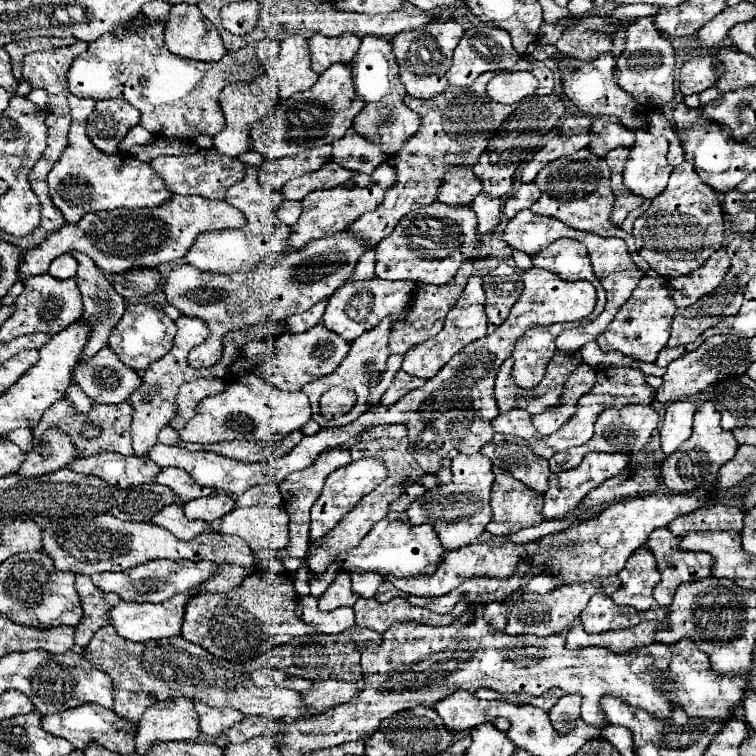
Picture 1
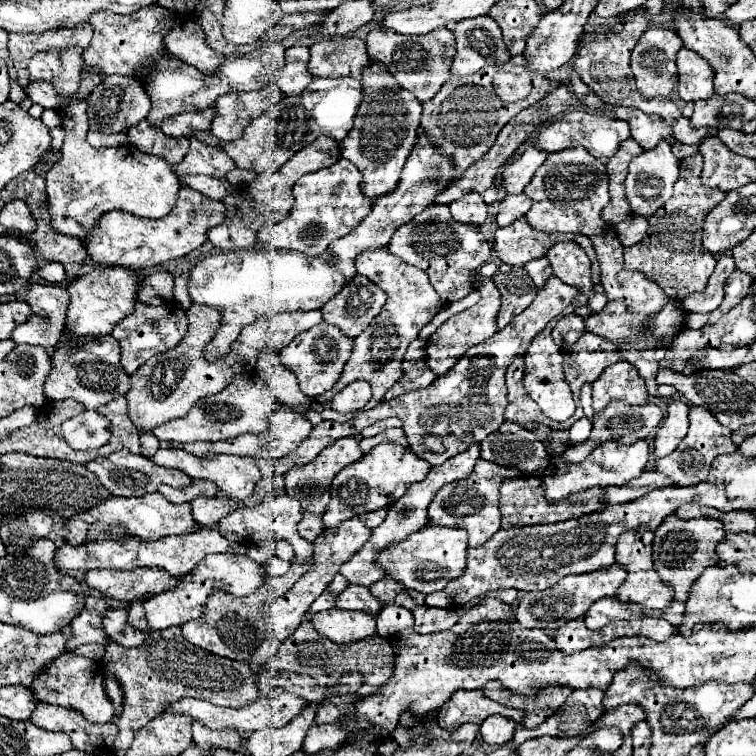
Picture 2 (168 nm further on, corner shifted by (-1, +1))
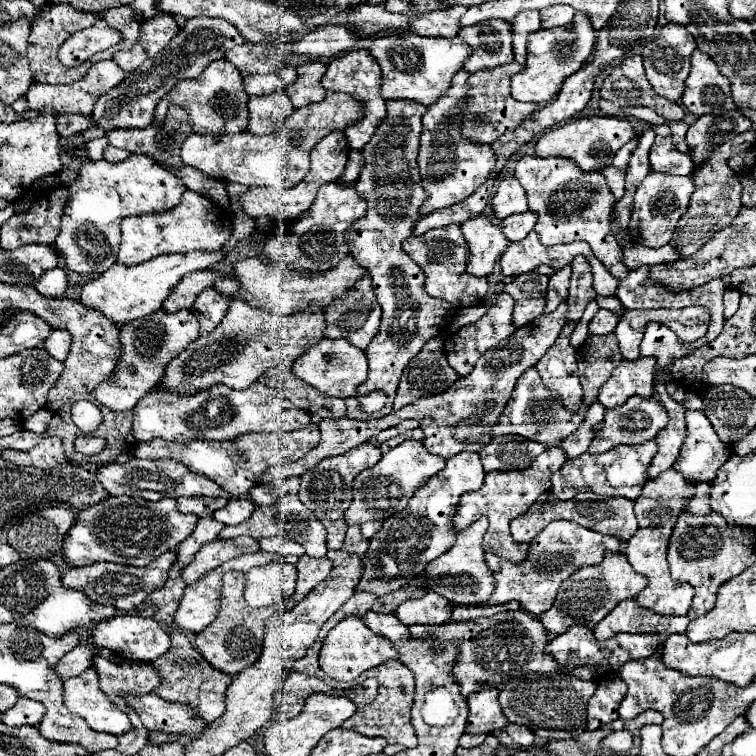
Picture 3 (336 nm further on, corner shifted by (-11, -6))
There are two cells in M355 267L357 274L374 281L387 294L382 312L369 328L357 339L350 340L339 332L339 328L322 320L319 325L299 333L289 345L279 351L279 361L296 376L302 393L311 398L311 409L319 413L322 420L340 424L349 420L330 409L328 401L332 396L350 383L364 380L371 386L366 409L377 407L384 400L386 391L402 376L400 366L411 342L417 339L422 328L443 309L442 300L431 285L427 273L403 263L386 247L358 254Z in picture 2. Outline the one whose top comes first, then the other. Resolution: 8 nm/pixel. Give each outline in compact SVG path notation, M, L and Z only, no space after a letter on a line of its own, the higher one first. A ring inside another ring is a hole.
M386 247L358 254L355 267L357 274L374 281L387 294L387 300L382 307L382 312L376 316L369 328L366 328L361 336L353 340L352 354L348 362L344 364L342 376L333 389L311 398L310 407L321 415L322 420L340 424L349 420L344 415L339 415L330 409L328 401L332 399L332 396L350 383L364 380L368 381L371 386L371 396L366 404L366 409L377 407L384 400L386 391L402 376L400 366L411 342L417 339L422 328L443 309L442 300L434 290L434 286L431 285L427 273L422 269L403 263Z
M321 321L306 332L299 333L289 345L279 351L279 361L296 376L302 393L309 398L317 397L333 389L340 376L344 364L352 354L353 340L343 336L339 328Z

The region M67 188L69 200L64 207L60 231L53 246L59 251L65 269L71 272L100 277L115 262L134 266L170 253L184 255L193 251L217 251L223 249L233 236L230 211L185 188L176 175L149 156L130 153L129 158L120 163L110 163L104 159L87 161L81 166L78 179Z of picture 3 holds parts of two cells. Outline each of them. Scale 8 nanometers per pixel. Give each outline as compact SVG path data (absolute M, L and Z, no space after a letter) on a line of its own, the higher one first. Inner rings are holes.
M131 153L127 160L120 163L104 159L85 162L78 179L67 188L69 200L53 246L59 251L65 269L98 277L117 262L124 218L175 208L187 190L176 175L165 170L153 158Z
M186 190L175 208L148 215L126 217L121 222L121 245L117 262L134 266L152 260L156 256L193 251L217 251L223 249L232 234L232 214L227 209L207 200L200 193Z

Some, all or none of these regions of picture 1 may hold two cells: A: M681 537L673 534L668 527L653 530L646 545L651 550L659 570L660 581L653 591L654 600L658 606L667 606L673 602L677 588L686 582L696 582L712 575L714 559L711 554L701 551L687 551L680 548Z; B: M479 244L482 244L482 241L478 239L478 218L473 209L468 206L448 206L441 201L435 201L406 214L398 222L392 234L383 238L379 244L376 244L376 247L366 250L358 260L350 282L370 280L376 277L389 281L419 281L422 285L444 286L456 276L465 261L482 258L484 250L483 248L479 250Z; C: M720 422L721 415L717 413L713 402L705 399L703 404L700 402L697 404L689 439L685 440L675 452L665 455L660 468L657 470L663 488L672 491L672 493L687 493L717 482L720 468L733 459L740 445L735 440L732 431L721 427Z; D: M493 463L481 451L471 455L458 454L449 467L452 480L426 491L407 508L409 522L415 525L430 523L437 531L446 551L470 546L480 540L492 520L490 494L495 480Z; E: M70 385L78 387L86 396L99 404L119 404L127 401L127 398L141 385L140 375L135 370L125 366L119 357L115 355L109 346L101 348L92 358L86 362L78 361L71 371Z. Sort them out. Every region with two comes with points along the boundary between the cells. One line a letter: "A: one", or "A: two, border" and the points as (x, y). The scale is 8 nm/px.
A: one
B: two, border (374, 248), (375, 264), (373, 273), (376, 276)
C: one
D: one
E: one

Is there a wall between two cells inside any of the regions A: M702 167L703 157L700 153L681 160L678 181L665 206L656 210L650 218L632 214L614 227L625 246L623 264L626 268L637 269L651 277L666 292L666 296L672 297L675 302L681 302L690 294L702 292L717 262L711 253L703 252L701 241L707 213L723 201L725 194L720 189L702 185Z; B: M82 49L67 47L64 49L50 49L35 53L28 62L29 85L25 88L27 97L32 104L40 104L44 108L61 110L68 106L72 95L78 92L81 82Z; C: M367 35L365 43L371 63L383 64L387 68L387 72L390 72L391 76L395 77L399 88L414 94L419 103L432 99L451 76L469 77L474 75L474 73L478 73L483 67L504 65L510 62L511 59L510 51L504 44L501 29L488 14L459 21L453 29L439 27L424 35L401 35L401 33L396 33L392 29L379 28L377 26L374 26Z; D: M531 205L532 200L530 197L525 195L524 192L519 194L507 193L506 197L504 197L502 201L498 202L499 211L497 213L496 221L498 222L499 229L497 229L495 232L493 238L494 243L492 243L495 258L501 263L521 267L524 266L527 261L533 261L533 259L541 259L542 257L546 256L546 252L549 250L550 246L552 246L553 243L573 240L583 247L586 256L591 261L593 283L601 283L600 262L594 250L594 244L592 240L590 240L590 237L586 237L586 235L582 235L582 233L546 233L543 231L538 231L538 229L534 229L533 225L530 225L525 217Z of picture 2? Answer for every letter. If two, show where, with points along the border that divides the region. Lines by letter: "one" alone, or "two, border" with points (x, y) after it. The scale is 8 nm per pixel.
A: two, border (647, 218), (647, 227), (643, 236), (634, 244), (625, 247)
B: two, border (29, 84), (35, 81), (48, 82), (59, 96), (70, 98)
C: two, border (452, 29), (454, 53), (449, 66), (451, 75)
D: two, border (524, 216), (520, 215), (506, 226), (499, 227)

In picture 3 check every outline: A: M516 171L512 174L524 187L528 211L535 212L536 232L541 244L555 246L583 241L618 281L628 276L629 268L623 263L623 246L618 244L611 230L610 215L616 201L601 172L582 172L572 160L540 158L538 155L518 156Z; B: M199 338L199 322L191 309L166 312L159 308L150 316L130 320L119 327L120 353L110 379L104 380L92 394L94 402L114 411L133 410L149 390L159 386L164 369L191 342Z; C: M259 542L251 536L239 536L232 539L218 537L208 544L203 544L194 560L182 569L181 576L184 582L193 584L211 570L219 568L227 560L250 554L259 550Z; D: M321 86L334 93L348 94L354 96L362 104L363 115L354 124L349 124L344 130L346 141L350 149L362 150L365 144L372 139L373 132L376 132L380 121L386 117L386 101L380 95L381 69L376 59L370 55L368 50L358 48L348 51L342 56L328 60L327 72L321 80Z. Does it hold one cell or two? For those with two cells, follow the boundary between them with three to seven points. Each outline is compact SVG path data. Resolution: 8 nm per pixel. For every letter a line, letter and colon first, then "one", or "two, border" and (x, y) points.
A: one
B: one
C: one
D: one

